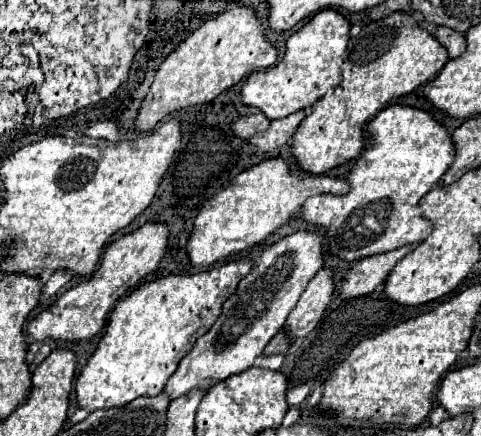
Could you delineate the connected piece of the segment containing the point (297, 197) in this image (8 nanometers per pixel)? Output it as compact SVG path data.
M280 156L262 160L260 164L240 172L226 188L202 204L188 240L190 262L194 266L210 266L228 254L242 252L262 242L268 234L286 224L290 216L300 210L300 204L308 200L308 196L324 192L344 194L348 192L348 182L344 178L322 174L294 176L290 162Z

